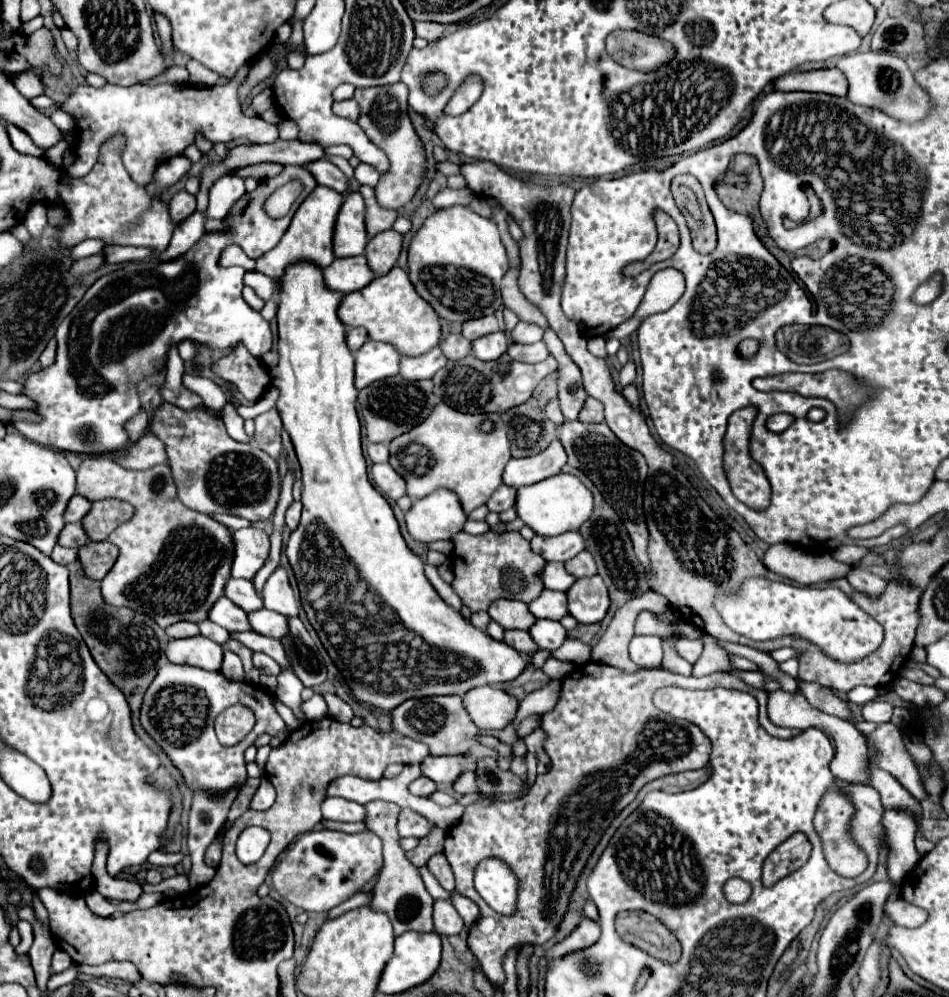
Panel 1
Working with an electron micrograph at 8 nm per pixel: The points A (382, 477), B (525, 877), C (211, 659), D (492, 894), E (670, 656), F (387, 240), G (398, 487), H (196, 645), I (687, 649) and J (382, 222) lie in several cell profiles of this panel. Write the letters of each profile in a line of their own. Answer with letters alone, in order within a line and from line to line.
A G
B
C H
D
E
F
I
J

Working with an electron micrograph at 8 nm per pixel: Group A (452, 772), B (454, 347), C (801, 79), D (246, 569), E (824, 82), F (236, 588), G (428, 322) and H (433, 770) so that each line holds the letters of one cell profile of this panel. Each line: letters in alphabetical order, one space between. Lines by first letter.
A H
B
C E
D
F
G

